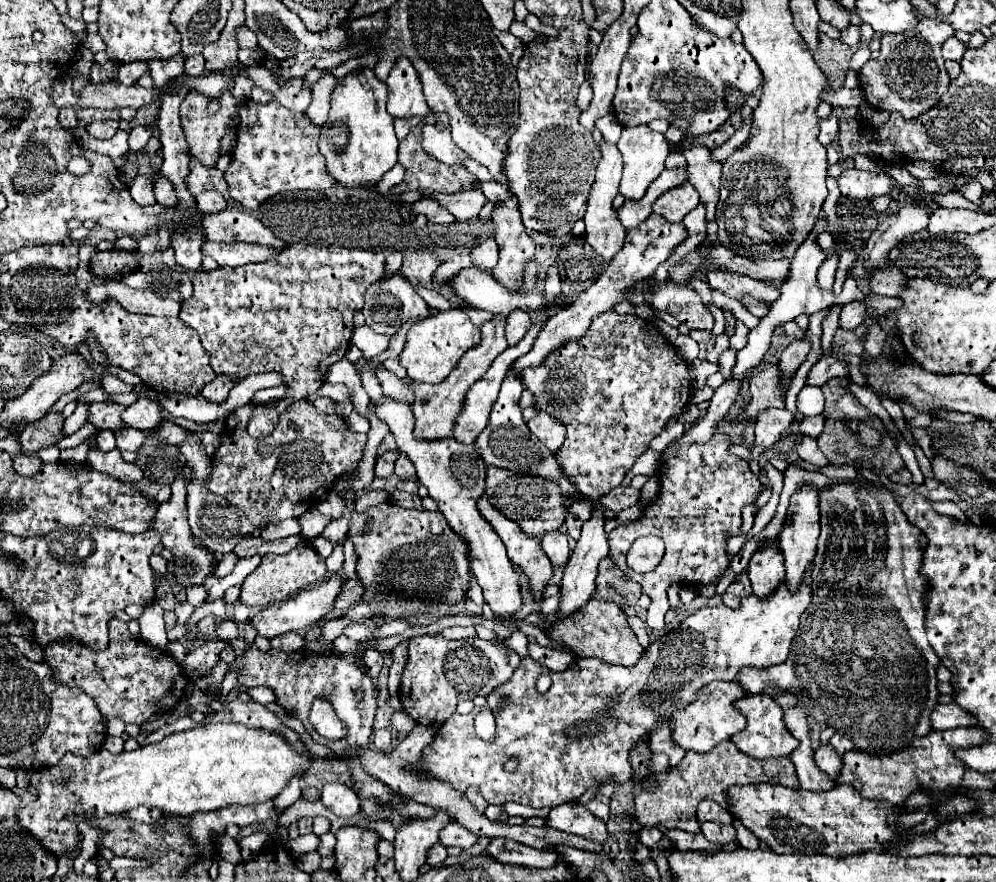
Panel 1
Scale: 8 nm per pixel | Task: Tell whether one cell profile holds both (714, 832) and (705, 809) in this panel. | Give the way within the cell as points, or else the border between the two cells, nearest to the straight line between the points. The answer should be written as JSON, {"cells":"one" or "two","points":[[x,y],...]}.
{"cells":"two","points":[[699,824],[710,821],[720,823],[733,823]]}

